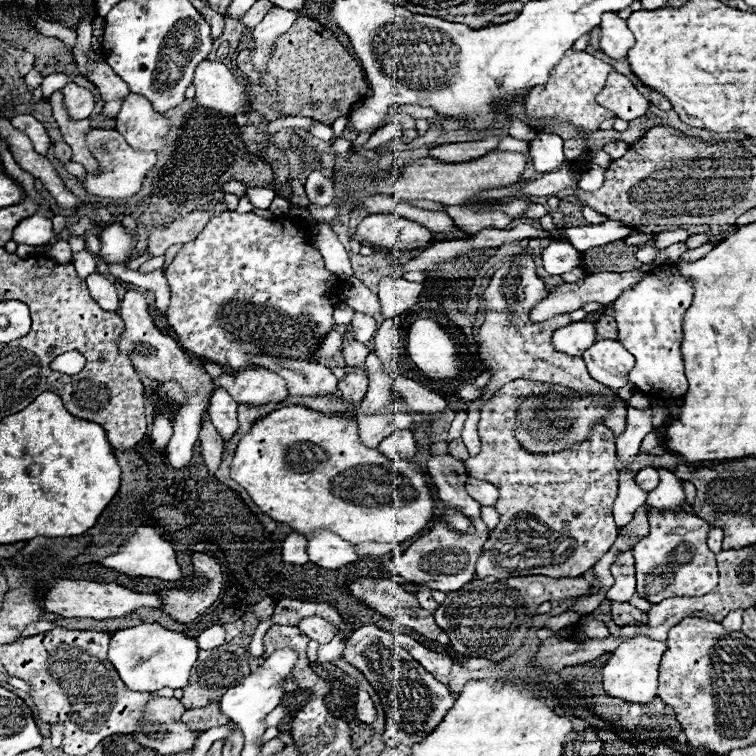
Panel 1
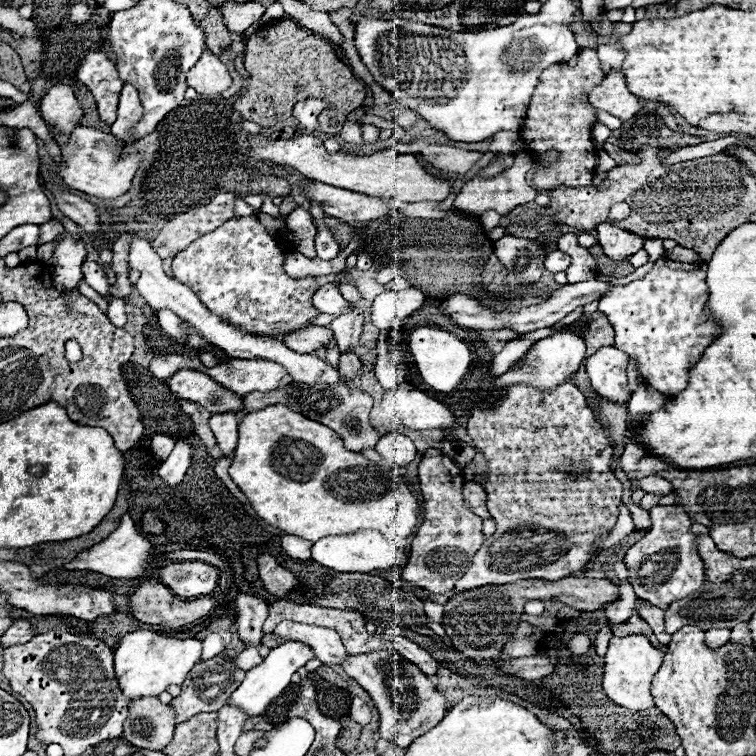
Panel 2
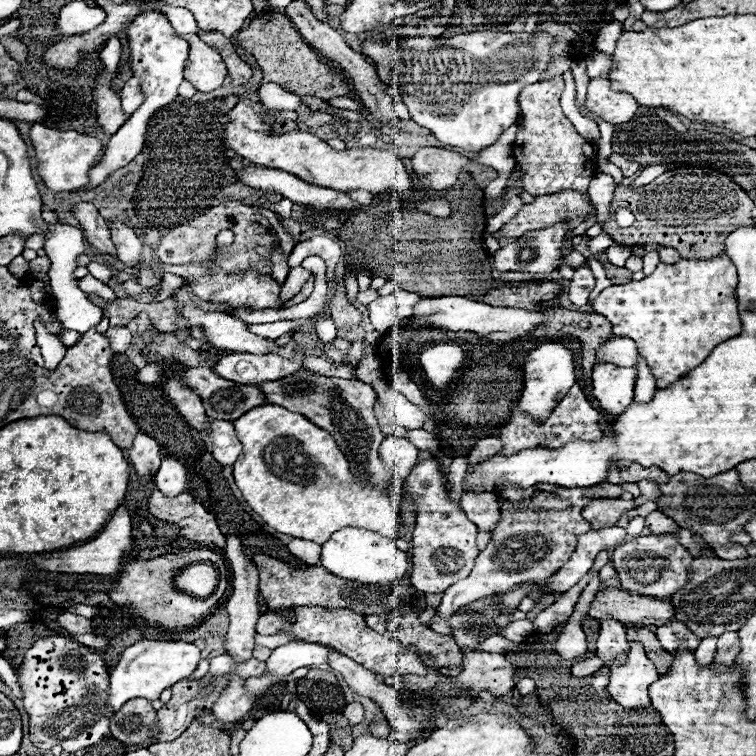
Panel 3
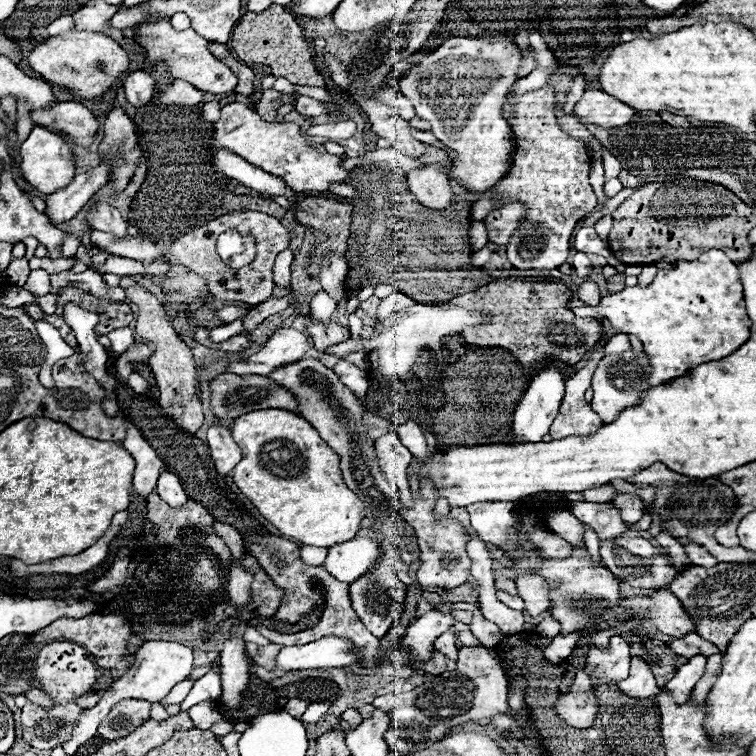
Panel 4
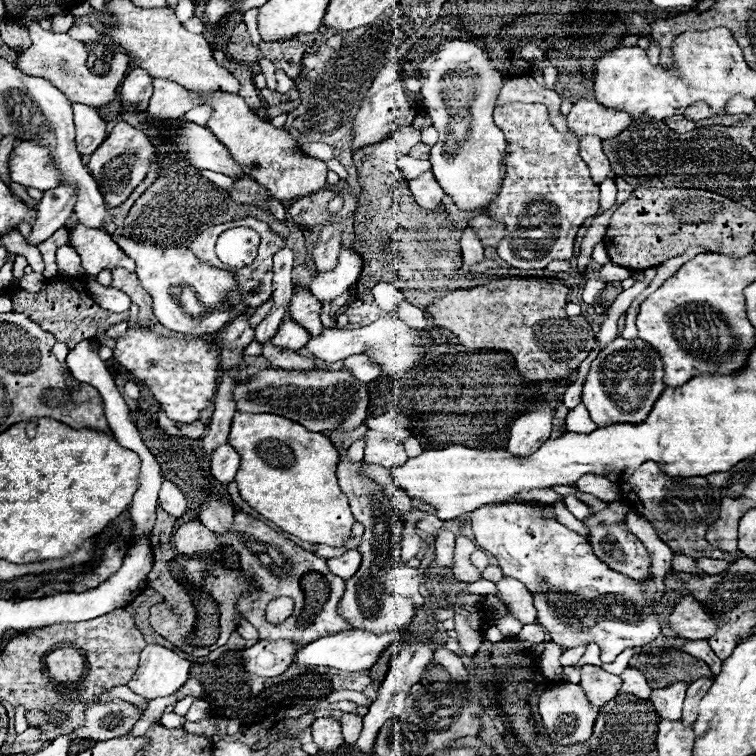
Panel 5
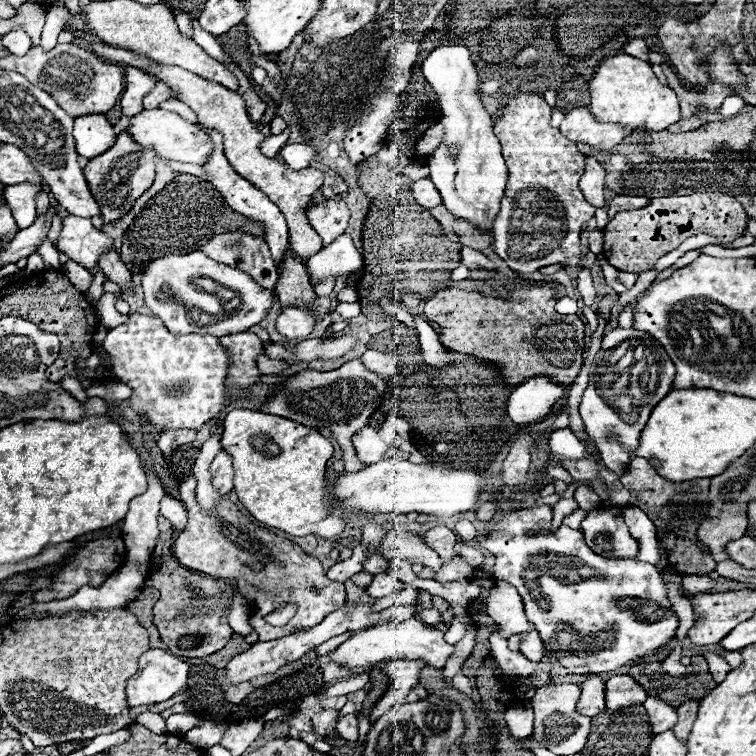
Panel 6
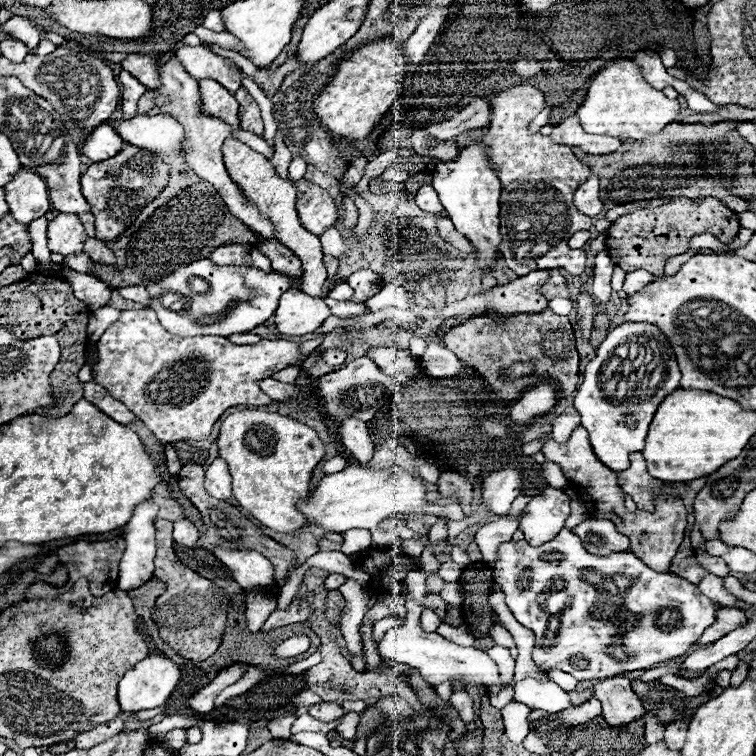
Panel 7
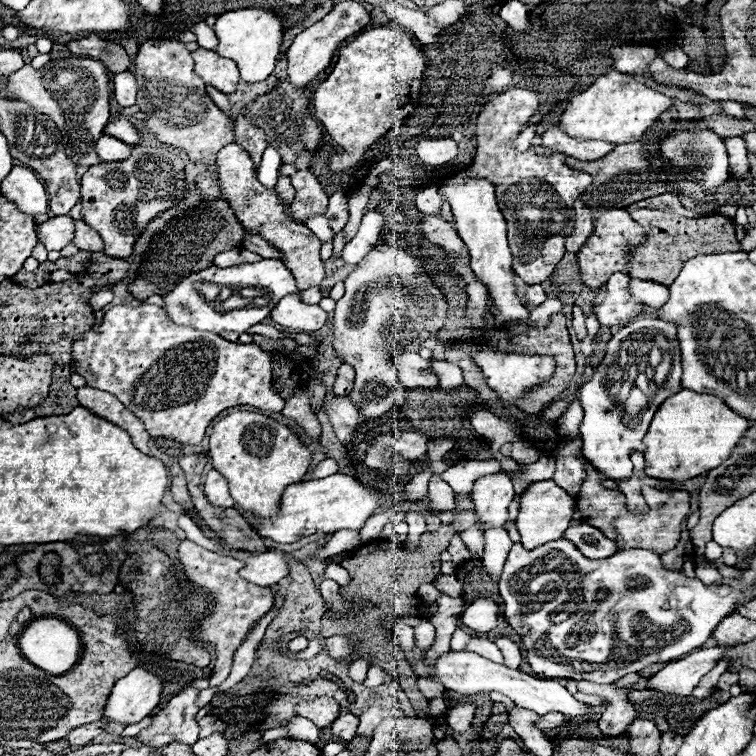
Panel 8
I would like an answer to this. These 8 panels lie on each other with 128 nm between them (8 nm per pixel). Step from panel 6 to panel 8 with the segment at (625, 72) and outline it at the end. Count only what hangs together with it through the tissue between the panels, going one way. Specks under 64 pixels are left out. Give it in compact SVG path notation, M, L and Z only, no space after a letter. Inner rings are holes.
M612 70L566 104L564 112L560 114L558 128L578 140L604 140L616 146L638 142L642 134L658 120L658 116L672 104L672 98L644 86L634 76Z

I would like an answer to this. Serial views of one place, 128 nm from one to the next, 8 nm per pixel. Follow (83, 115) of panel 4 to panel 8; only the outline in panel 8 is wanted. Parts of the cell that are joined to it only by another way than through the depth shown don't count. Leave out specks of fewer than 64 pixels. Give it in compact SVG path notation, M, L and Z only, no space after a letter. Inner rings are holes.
M106 134L96 142L96 152L102 162L122 162L128 158L132 148L134 146L128 146L112 136L106 136Z

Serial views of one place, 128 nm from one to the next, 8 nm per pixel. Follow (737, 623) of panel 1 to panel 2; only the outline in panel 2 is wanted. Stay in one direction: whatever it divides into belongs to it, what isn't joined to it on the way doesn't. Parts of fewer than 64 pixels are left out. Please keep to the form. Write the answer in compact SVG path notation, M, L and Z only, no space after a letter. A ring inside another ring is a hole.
M724 628L708 630L704 644L706 644L710 650L716 650L716 648L720 648L720 646L724 646L724 644L728 642L728 634L730 634L730 630L724 630Z

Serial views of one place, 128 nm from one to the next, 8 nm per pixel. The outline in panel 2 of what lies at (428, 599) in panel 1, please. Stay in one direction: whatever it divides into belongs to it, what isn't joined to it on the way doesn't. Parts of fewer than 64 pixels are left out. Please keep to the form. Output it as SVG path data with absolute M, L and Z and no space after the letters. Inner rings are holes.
M430 600L424 602L424 610L426 610L426 616L438 624L442 624L442 618L444 618L444 606L442 604L434 604Z

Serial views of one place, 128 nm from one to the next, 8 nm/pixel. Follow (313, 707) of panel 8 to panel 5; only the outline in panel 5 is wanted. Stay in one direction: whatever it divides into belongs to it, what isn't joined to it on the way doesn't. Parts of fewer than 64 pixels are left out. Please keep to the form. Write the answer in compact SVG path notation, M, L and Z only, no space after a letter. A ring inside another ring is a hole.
M332 716L316 718L310 728L312 728L314 742L318 744L322 754L334 752L344 744L344 738L342 738L342 732L340 732L340 722Z

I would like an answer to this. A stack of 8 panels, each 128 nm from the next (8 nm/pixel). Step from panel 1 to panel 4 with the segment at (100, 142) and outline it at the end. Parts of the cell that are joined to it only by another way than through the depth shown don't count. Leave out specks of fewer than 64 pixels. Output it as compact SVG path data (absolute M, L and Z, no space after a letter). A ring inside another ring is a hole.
M42 126L32 128L28 140L20 146L20 154L22 154L22 164L20 164L22 178L44 194L50 194L50 192L56 192L56 190L68 186L68 182L72 182L72 178L76 174L74 144L66 142L60 134L50 132Z

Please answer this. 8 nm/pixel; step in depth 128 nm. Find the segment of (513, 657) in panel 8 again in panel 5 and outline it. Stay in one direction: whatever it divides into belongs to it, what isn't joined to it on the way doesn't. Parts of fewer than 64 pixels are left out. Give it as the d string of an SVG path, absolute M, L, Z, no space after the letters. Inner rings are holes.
M502 578L496 586L500 592L500 602L506 606L508 614L520 620L522 624L534 624L536 608L532 604L532 596L528 594L526 586L516 578Z

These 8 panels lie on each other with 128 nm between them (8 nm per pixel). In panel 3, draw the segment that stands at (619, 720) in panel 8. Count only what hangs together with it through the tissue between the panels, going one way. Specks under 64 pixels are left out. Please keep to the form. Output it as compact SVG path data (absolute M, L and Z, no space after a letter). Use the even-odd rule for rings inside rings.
M638 642L630 644L628 662L624 666L610 668L610 684L608 692L612 698L624 708L648 706L648 686L656 682L658 672L654 664L646 658L644 648Z

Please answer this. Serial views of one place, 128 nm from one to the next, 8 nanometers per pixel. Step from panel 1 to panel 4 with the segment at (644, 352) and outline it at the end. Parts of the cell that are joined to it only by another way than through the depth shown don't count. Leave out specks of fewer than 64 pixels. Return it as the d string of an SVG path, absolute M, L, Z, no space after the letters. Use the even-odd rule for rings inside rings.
M708 250L698 260L678 260L670 270L658 270L654 282L646 288L630 286L622 292L608 294L598 306L573 308L579 317L602 314L612 328L636 334L650 356L654 372L650 386L676 380L688 370L730 356L750 336L750 318L742 298L738 266L722 252Z

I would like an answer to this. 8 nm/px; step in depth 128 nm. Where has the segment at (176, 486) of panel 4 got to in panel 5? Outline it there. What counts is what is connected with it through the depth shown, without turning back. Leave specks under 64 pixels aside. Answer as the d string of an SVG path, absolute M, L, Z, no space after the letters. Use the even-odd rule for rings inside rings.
M170 480L162 482L162 488L160 488L160 506L170 516L174 516L174 518L184 516L184 512L186 512L186 498L184 498L184 494Z

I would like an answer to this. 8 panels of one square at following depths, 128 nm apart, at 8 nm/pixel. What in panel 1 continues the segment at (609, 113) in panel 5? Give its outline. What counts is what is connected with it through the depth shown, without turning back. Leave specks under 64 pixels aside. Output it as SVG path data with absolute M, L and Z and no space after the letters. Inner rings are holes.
M616 70L608 74L606 86L600 94L596 94L596 102L612 110L616 118L622 118L626 122L640 118L650 106L650 102L634 88L634 84Z

